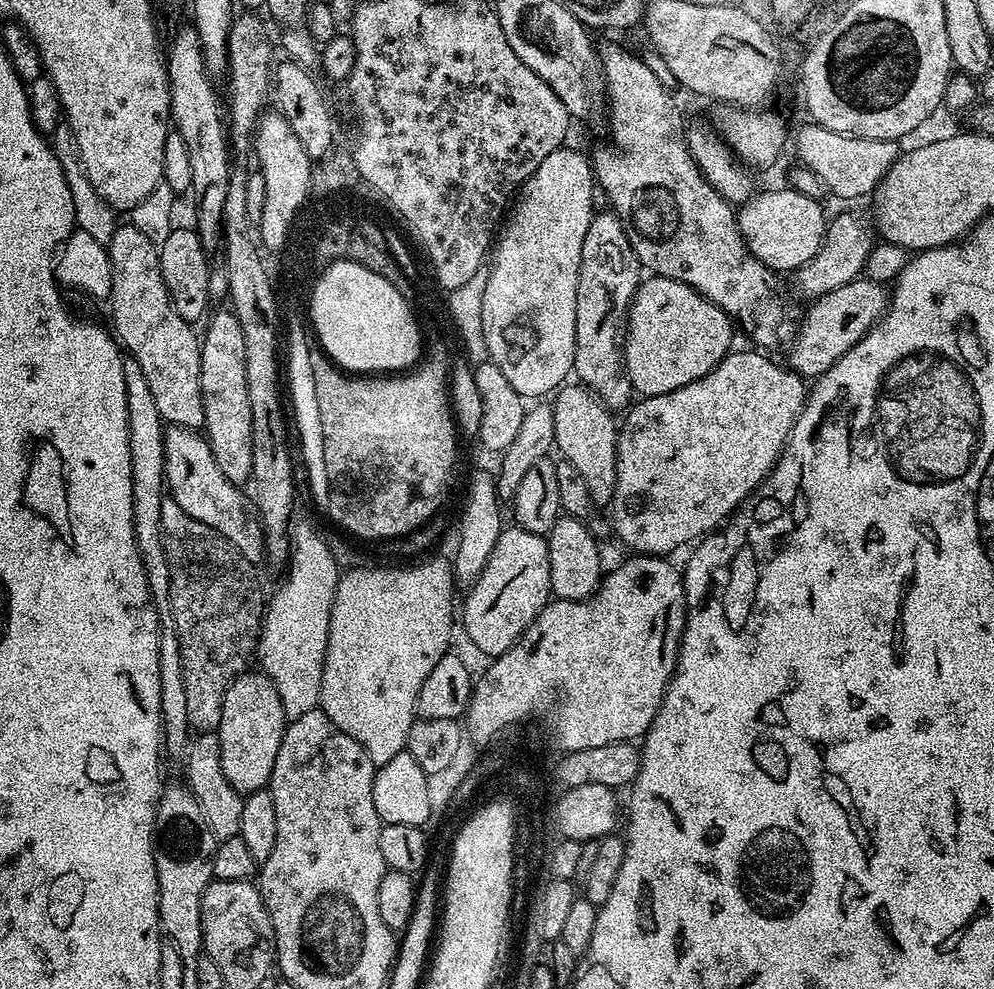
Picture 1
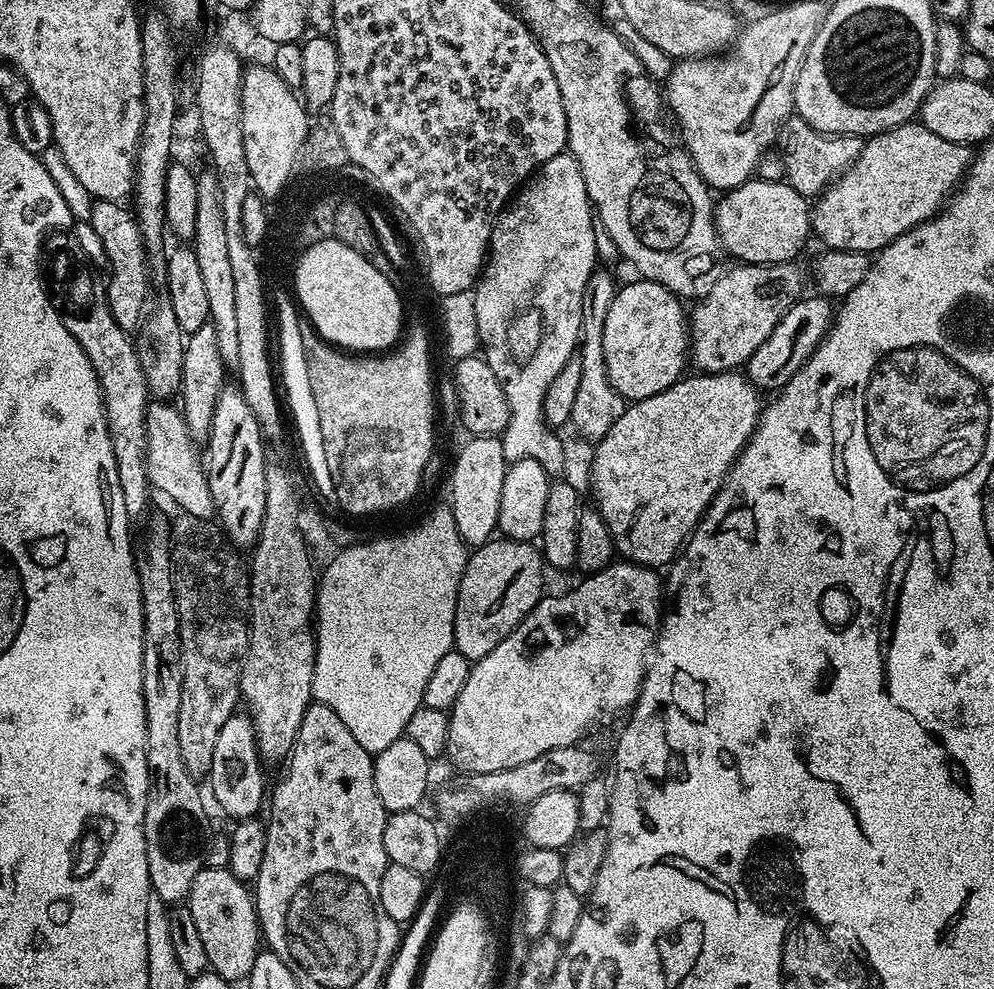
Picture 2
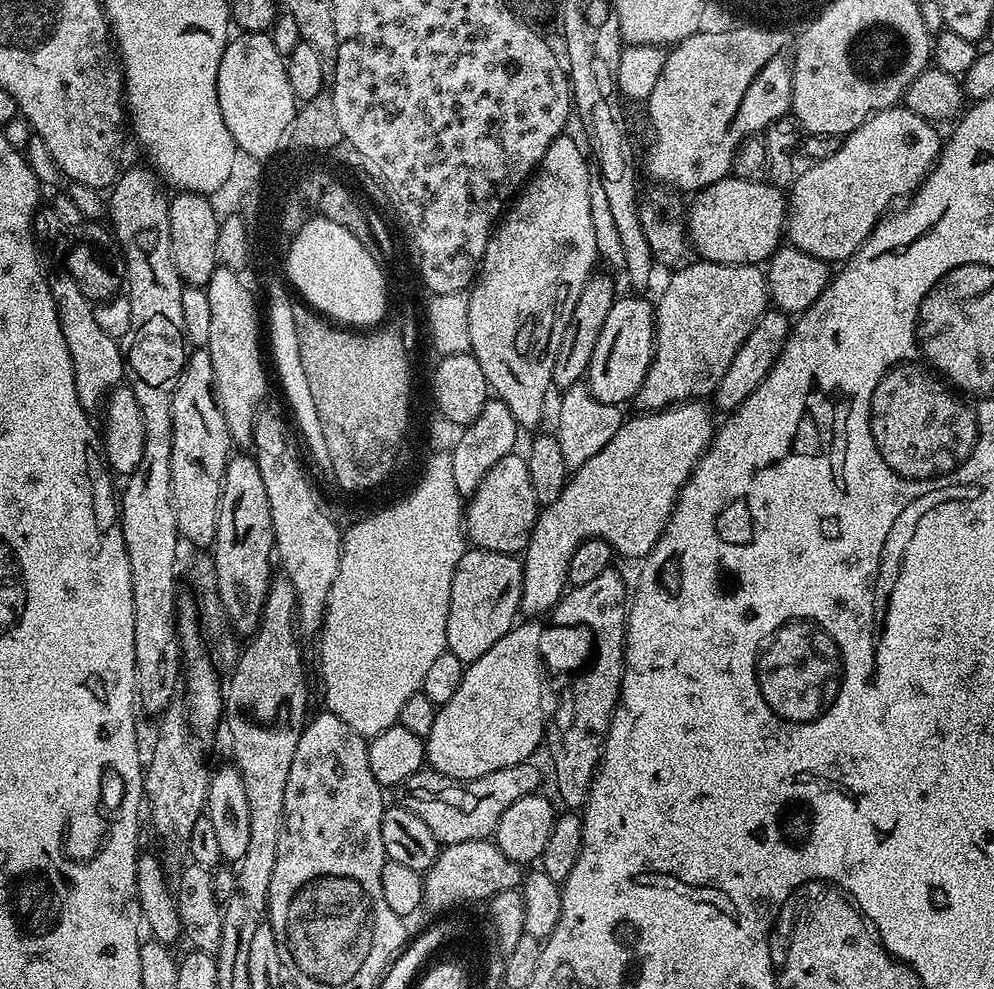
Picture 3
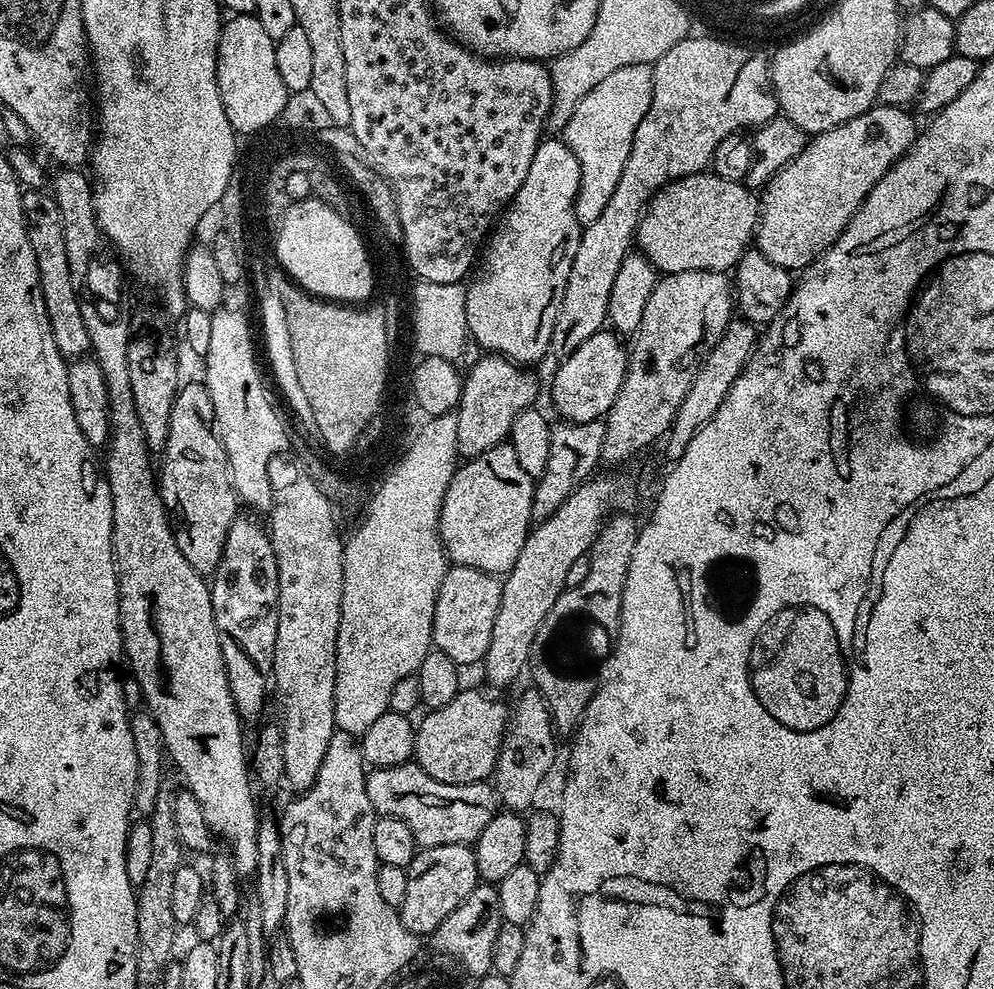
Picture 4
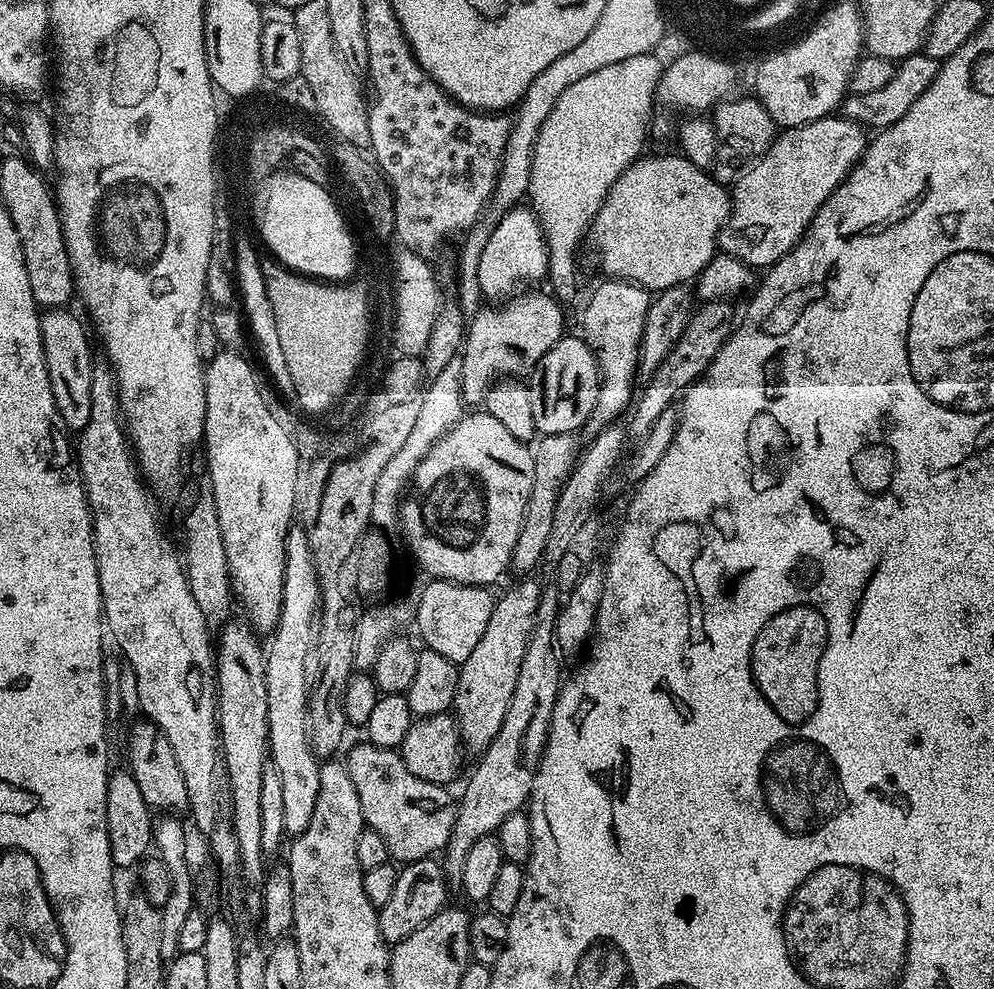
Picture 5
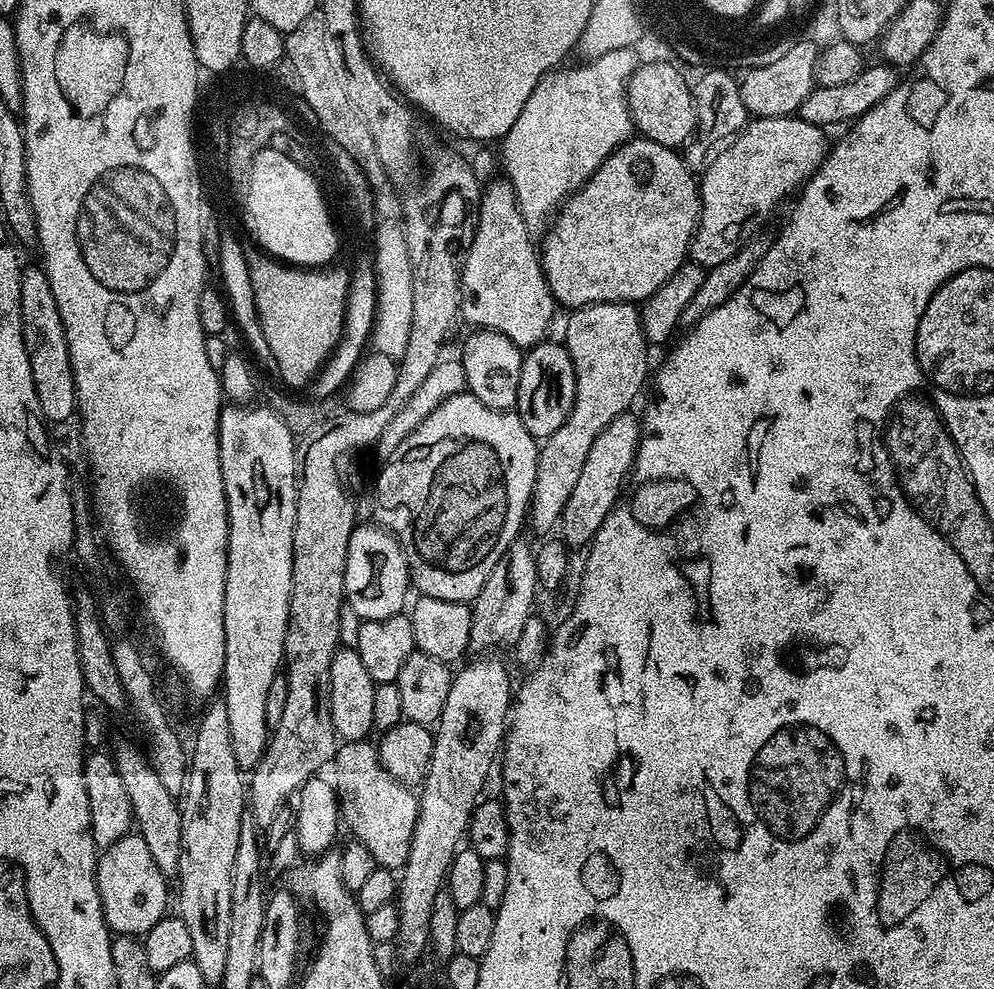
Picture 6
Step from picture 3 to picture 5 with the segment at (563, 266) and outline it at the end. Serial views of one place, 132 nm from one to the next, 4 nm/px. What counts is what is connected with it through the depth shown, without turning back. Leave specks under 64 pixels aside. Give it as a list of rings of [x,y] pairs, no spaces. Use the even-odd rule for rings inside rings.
[[[528,206],[512,208],[494,226],[482,259],[478,261],[478,286],[480,295],[488,302],[503,302],[514,296],[525,286],[532,286],[535,280],[543,281],[548,274],[548,247],[540,219]]]

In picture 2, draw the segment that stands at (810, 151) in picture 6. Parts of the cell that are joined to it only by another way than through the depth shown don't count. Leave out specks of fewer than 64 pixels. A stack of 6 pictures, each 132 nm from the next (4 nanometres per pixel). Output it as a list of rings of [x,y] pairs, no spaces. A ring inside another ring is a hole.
[[[919,122],[900,124],[888,132],[867,137],[860,157],[815,197],[810,208],[815,239],[817,236],[825,249],[837,252],[879,252],[940,211],[949,193],[963,181],[974,159],[973,153],[968,152],[971,151],[965,145],[938,138],[938,134],[926,130]]]

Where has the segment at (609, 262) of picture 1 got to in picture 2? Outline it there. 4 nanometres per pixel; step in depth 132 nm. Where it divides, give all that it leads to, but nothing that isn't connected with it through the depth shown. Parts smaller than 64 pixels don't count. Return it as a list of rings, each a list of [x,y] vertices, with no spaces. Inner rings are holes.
[[[603,270],[593,272],[588,280],[588,291],[584,302],[584,326],[578,355],[582,362],[582,379],[578,386],[578,394],[574,398],[574,410],[570,421],[571,427],[576,427],[586,439],[599,442],[604,435],[618,422],[626,407],[623,396],[610,386],[610,378],[606,374],[606,354],[602,350],[602,326],[606,326],[606,310],[610,310],[610,302],[616,296],[618,284],[612,281],[612,276]]]

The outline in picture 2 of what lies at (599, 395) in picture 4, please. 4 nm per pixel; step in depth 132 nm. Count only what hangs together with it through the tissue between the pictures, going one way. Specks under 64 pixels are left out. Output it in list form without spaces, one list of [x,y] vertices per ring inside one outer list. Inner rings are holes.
[[[636,278],[633,284],[617,287],[616,296],[610,302],[610,310],[606,310],[606,326],[602,326],[602,350],[606,354],[606,374],[610,378],[610,386],[614,386],[614,390],[618,390],[618,394],[623,396],[625,401],[635,402],[638,400],[645,400],[650,398],[654,394],[658,394],[662,390],[666,390],[671,384],[676,383],[685,375],[686,369],[686,357],[690,352],[690,341],[688,338],[688,329],[686,327],[686,308],[682,305],[681,297],[677,296],[675,292],[672,292],[666,286],[662,286],[658,282],[653,280],[646,280],[643,278]]]

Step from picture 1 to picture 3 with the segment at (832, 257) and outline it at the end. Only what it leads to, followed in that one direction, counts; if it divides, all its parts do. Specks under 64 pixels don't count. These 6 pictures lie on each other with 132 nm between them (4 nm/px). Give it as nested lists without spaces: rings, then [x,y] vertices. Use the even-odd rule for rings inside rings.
[[[709,260],[695,263],[677,267],[660,301],[655,301],[656,345],[652,348],[652,361],[646,378],[634,397],[634,404],[640,407],[637,409],[644,412],[658,412],[661,408],[671,408],[693,398],[704,398],[700,396],[711,397],[730,368],[734,354],[742,342],[746,342],[750,330],[754,330],[760,317],[769,311],[768,278],[763,267],[754,264],[715,264]]]

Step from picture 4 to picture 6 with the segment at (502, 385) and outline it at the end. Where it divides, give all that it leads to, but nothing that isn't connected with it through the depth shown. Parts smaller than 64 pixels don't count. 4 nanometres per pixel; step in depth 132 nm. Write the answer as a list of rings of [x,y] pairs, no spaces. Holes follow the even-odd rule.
[[[496,178],[491,181],[483,189],[480,197],[480,217],[478,218],[478,226],[476,227],[476,233],[472,239],[472,245],[470,250],[464,256],[464,263],[460,266],[460,314],[463,323],[472,325],[473,329],[479,330],[482,328],[489,328],[494,330],[498,334],[506,334],[506,338],[510,338],[510,342],[517,344],[521,350],[527,350],[533,348],[536,344],[541,343],[548,335],[548,327],[550,326],[550,318],[558,311],[558,305],[556,299],[552,296],[552,291],[548,285],[548,279],[544,276],[544,266],[542,263],[541,253],[538,251],[538,244],[534,241],[533,233],[529,232],[526,222],[522,218],[522,210],[518,206],[518,198],[514,194],[512,189],[512,183],[507,178]]]

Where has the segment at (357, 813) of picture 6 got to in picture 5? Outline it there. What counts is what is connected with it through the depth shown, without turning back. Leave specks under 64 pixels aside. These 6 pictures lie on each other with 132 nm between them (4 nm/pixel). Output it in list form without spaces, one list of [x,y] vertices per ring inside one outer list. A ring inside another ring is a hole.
[[[367,742],[350,748],[346,763],[350,782],[354,782],[354,790],[358,790],[362,818],[367,828],[385,840],[389,857],[406,865],[443,853],[456,818],[457,801],[448,793],[449,789],[426,782],[418,778],[418,774],[410,774],[399,751]]]

